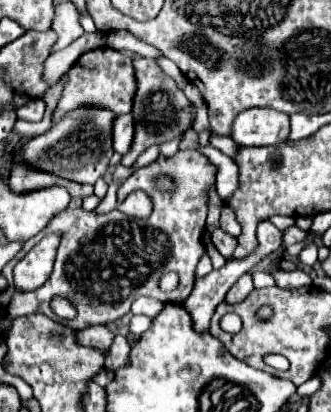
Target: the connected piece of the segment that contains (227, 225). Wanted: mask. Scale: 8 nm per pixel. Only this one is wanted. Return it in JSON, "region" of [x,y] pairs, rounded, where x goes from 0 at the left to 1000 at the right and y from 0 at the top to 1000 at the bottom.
{"region":[[[689,500],[671,505],[671,524],[665,524],[665,553],[695,568],[695,573],[725,573],[725,544],[713,539],[713,529],[701,524],[701,510]]]}

